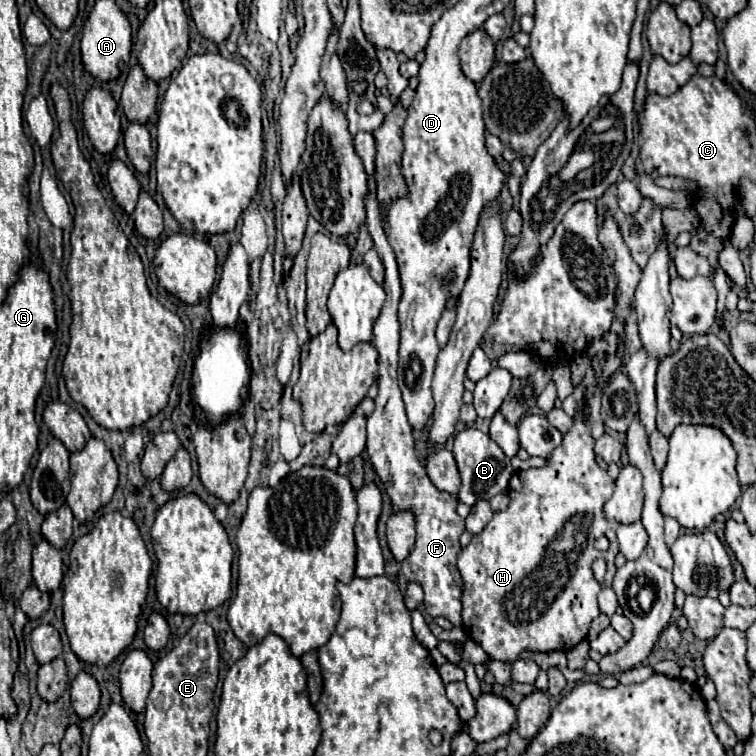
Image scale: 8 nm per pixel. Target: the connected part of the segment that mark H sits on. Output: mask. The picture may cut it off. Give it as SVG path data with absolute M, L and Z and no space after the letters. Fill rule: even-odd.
M586 403L580 413L572 419L572 429L562 435L562 443L548 457L546 467L526 469L512 475L508 485L510 505L502 513L494 513L492 521L482 533L474 535L470 545L458 555L458 569L464 579L462 593L462 619L468 635L482 645L490 659L516 661L520 651L558 651L572 649L578 645L590 629L594 617L600 615L598 593L602 587L612 585L616 573L614 559L618 555L616 523L604 519L602 507L614 493L614 481L598 467L594 455L594 439L586 423ZM606 535L610 539L608 551L598 551L594 541ZM592 561L606 561L604 581L596 581L592 573Z

